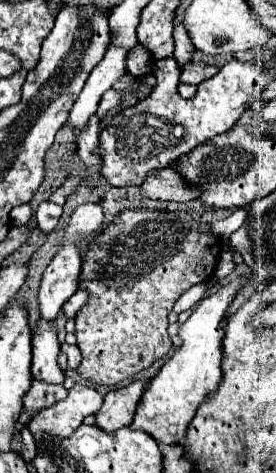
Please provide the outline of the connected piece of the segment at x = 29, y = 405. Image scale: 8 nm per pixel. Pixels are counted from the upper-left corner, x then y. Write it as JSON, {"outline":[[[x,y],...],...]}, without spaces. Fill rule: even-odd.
{"outline":[[[34,381],[30,391],[24,395],[24,409],[22,415],[18,417],[18,429],[22,429],[36,411],[64,399],[68,395],[68,389],[64,387],[64,383],[52,385],[52,383],[44,383],[44,381]]]}

